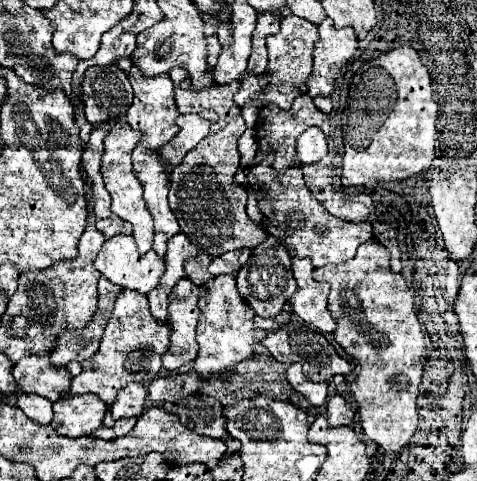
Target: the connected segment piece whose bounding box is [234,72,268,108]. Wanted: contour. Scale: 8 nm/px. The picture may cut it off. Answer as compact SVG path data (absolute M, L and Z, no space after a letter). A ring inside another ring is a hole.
M268 72L260 74L260 76L246 76L244 80L240 80L240 88L238 88L236 96L234 96L236 106L242 108L250 98L258 96L266 84L268 84Z

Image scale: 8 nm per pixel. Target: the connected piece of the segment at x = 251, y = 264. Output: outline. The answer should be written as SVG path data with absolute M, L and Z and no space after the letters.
M268 236L262 244L258 244L248 262L240 268L236 276L236 286L246 304L258 314L258 316L278 316L284 304L290 300L290 296L296 292L296 280L292 276L292 258L288 254L288 248L284 242L276 236Z

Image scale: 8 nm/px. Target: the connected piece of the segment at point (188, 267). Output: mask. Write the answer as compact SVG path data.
M201 251L196 258L188 259L185 262L184 268L187 272L187 277L192 280L192 283L200 287L200 284L212 280L214 276L208 272L208 265L212 262L211 256L204 251Z

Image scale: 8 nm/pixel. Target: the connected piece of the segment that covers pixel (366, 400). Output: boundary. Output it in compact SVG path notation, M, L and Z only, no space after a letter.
M376 238L364 242L352 260L316 268L312 276L330 284L328 310L336 320L334 338L360 364L352 394L356 394L362 430L386 452L398 452L418 426L416 396L426 352L416 330L414 296L404 276L392 274L390 252Z

